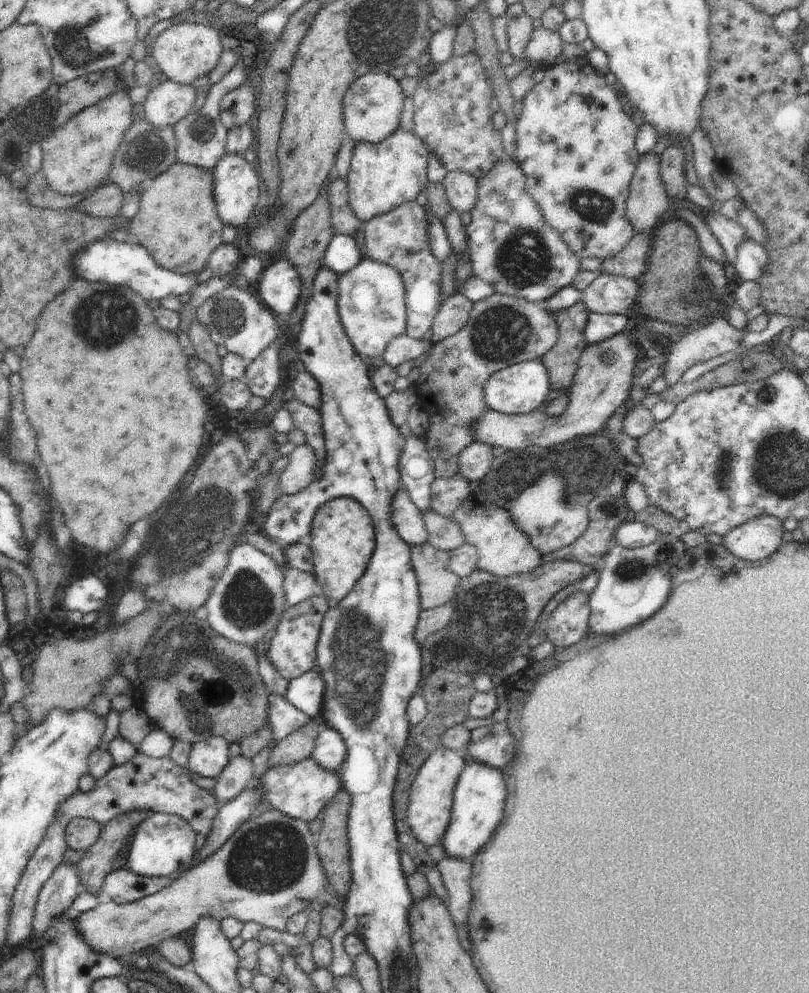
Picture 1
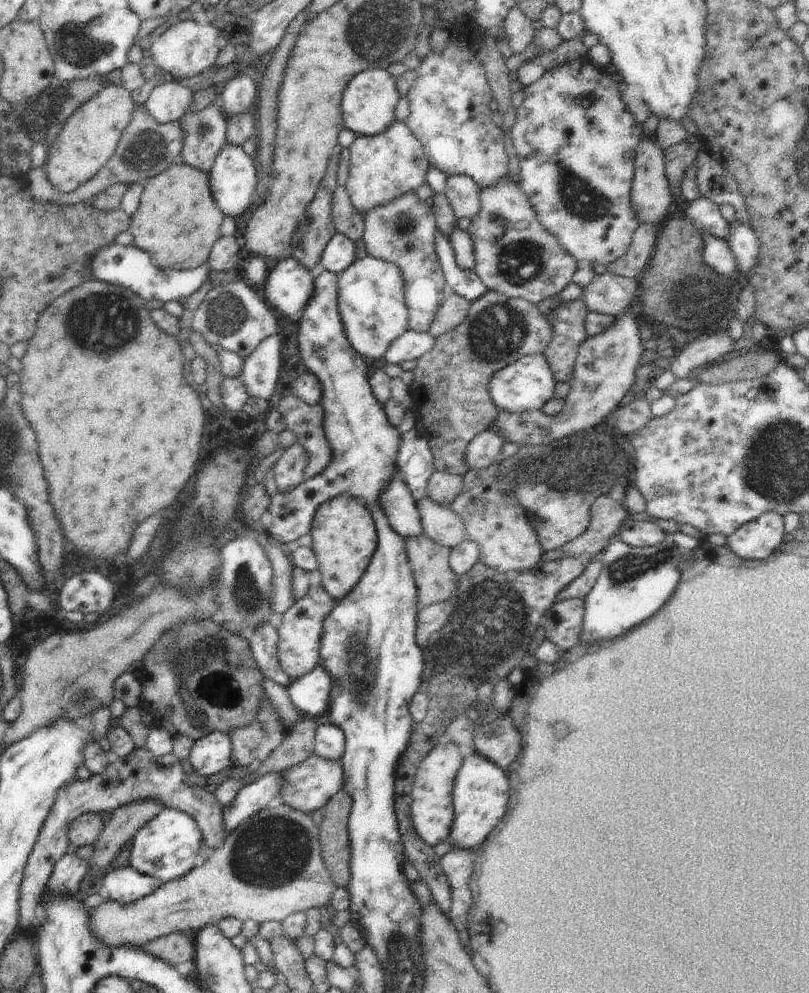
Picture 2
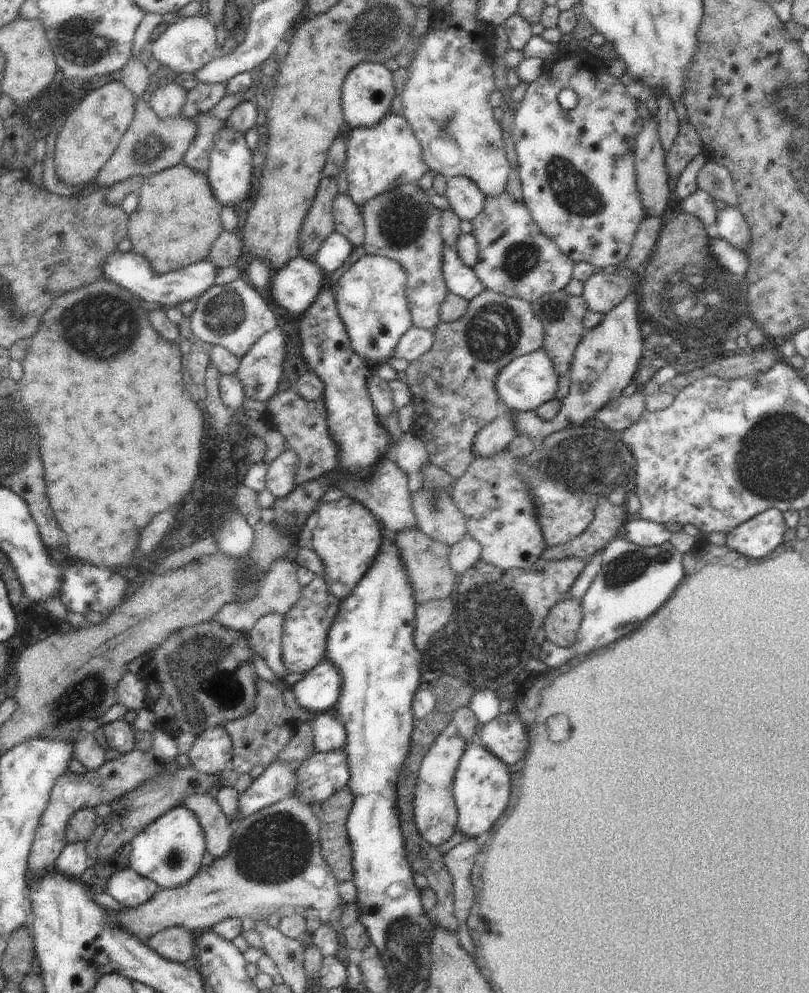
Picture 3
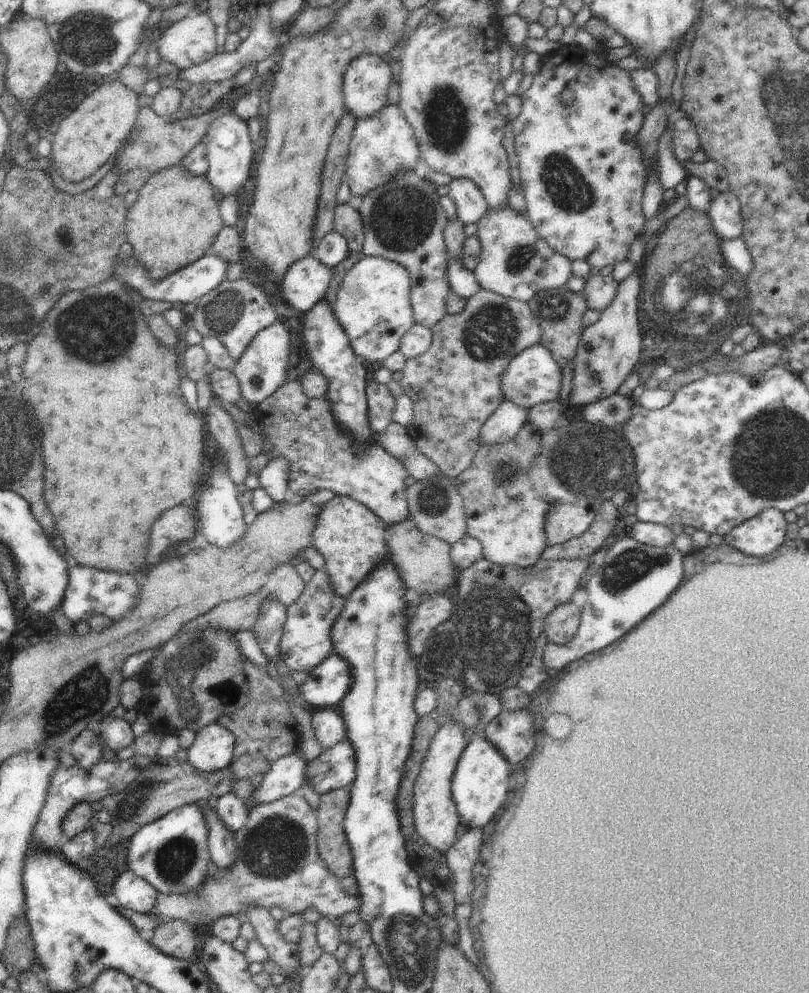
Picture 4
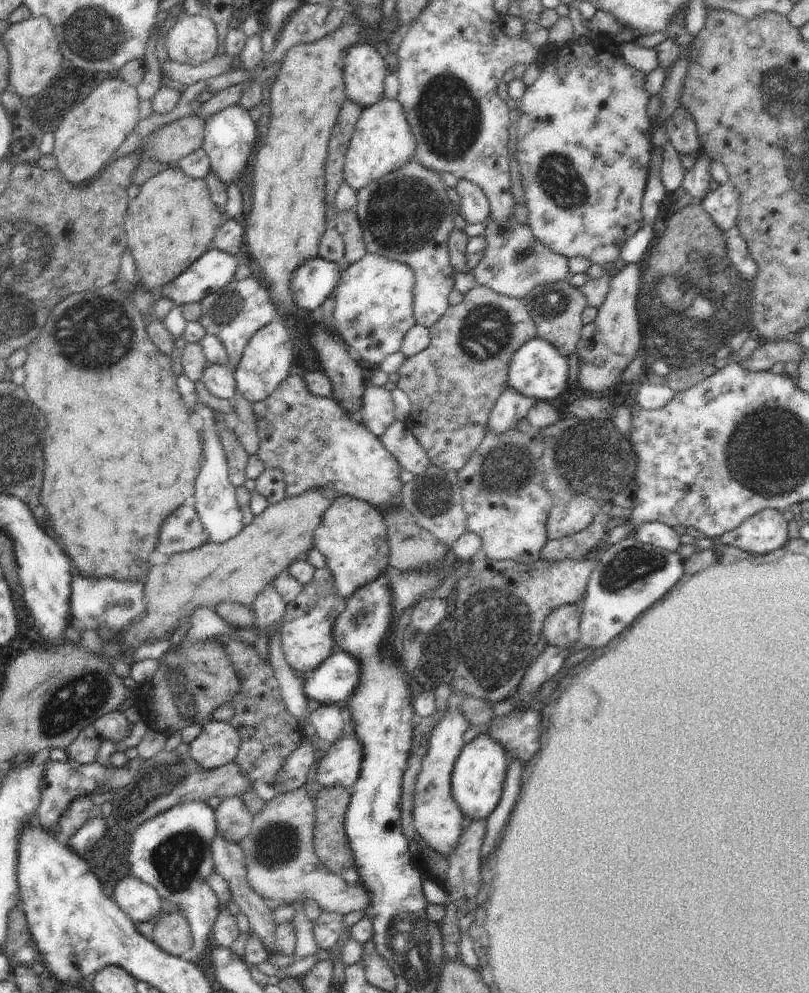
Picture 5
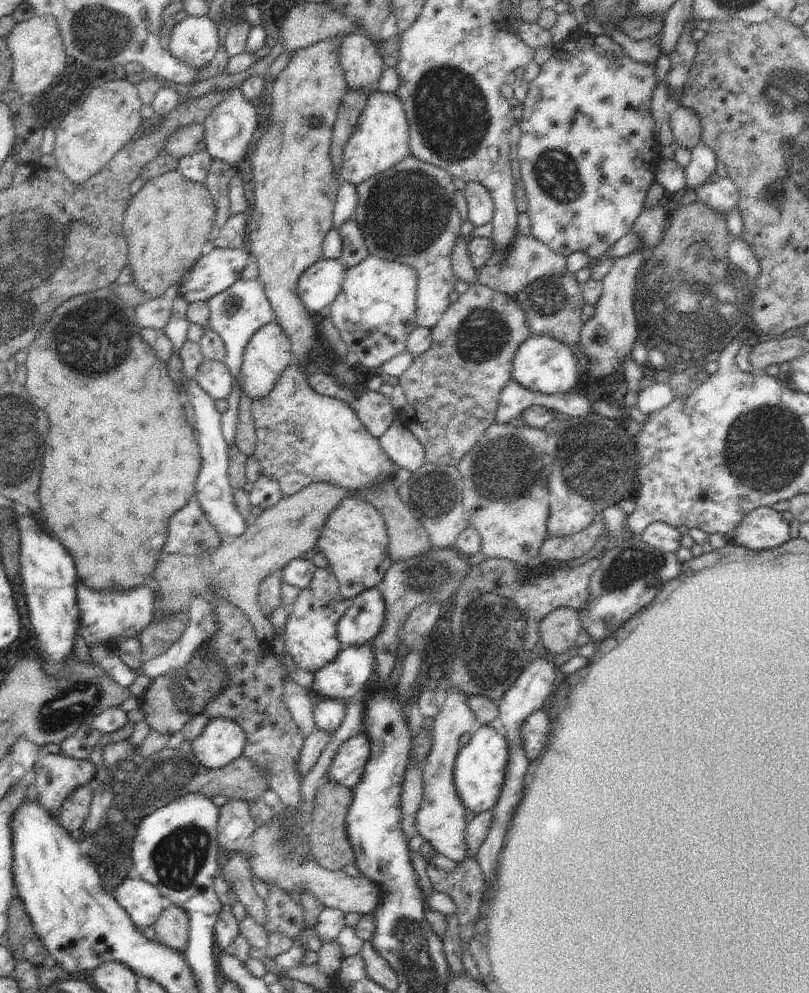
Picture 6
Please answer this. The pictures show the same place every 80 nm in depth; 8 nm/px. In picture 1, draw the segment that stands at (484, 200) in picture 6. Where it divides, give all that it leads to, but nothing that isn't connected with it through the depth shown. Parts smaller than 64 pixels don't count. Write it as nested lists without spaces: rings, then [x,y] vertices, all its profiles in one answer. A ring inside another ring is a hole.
[[[453,170],[447,172],[442,183],[451,208],[460,215],[466,211],[471,212],[478,198],[477,178],[470,173]]]

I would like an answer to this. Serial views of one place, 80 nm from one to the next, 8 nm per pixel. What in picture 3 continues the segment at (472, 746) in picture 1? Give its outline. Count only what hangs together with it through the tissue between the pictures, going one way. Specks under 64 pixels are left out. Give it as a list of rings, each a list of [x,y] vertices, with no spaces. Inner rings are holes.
[[[514,710],[487,722],[477,740],[508,768],[522,759],[529,748],[526,729]]]

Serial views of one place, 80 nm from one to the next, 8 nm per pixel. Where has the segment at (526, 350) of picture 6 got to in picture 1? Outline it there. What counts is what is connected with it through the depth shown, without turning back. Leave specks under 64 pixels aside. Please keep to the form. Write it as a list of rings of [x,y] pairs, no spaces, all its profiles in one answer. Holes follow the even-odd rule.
[[[540,360],[521,361],[492,374],[484,385],[483,399],[490,410],[521,415],[538,409],[550,390],[549,374],[544,363]]]

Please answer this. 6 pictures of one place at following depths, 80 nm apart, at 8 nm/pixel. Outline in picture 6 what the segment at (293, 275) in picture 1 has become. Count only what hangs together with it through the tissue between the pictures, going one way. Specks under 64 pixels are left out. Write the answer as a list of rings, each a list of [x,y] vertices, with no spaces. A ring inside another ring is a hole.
[[[320,259],[298,279],[296,294],[309,312],[325,312],[340,292],[346,268],[339,259]]]

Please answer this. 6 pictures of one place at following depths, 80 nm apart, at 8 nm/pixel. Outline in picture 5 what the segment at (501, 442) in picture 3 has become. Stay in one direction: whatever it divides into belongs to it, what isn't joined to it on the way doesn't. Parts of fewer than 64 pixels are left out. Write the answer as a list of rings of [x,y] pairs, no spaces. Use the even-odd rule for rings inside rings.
[[[507,387],[490,413],[487,422],[488,432],[493,435],[503,435],[518,430],[516,427],[518,422],[522,418],[527,418],[528,411],[536,401]]]

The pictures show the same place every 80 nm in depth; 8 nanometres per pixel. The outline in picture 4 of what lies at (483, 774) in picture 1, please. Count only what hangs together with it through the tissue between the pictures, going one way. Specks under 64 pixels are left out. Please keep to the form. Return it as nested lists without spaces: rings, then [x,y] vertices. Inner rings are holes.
[[[474,733],[469,743],[460,755],[457,768],[454,771],[451,793],[456,802],[461,818],[460,824],[467,826],[467,830],[482,829],[502,809],[513,788],[513,766],[498,752],[497,748],[486,740],[482,733]]]

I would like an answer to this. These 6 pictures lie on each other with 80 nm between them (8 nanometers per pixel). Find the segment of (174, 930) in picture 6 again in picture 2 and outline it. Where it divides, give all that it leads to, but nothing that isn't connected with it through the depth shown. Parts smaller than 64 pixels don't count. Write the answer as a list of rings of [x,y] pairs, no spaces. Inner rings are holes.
[[[180,931],[161,936],[142,948],[146,954],[162,959],[175,968],[182,967],[195,958],[195,946]]]

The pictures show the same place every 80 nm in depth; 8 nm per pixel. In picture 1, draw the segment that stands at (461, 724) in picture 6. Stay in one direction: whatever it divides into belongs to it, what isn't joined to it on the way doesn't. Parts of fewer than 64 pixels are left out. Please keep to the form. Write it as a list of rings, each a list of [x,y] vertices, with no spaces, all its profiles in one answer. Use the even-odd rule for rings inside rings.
[[[438,747],[420,767],[409,788],[411,793],[407,806],[407,823],[417,840],[428,849],[435,844],[441,844],[447,831],[451,819],[454,789],[467,763],[456,751]]]

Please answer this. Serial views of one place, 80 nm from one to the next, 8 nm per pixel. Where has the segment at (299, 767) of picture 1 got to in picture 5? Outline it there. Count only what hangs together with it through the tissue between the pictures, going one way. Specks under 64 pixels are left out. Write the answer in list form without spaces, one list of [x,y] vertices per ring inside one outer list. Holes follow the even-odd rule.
[[[354,734],[327,746],[316,768],[318,788],[353,787],[360,774],[362,753],[360,741]]]

